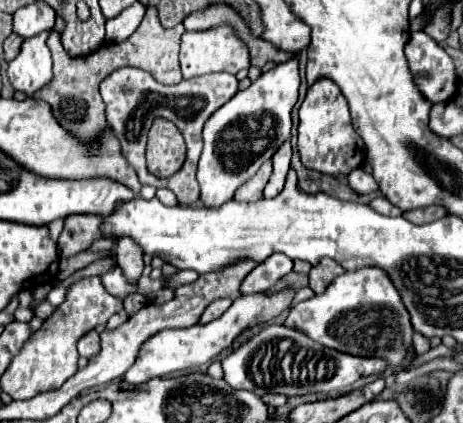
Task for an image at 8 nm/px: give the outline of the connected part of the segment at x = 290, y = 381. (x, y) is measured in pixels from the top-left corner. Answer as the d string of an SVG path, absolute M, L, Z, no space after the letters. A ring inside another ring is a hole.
M273 324L263 328L259 334L245 340L237 350L221 360L223 364L223 378L231 388L251 390L257 396L267 392L271 394L285 394L285 396L299 396L311 392L333 392L341 394L349 386L353 386L361 376L369 376L381 372L389 364L381 358L359 358L351 354L343 354L339 350L331 350L319 346L303 332L273 332ZM289 342L291 352L279 352L279 344ZM281 356L289 356L281 358Z

